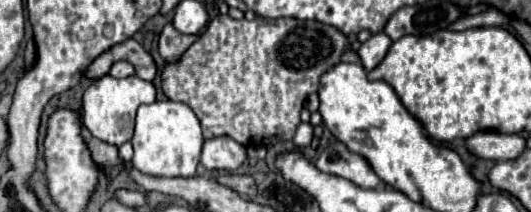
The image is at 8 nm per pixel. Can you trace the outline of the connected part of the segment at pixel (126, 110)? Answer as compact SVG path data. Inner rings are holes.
M103 75L95 79L87 91L83 93L83 113L85 113L85 127L91 131L93 137L121 147L125 141L133 137L133 125L135 125L135 111L143 103L155 101L155 85L151 81L139 79L137 75L115 79L111 75Z

